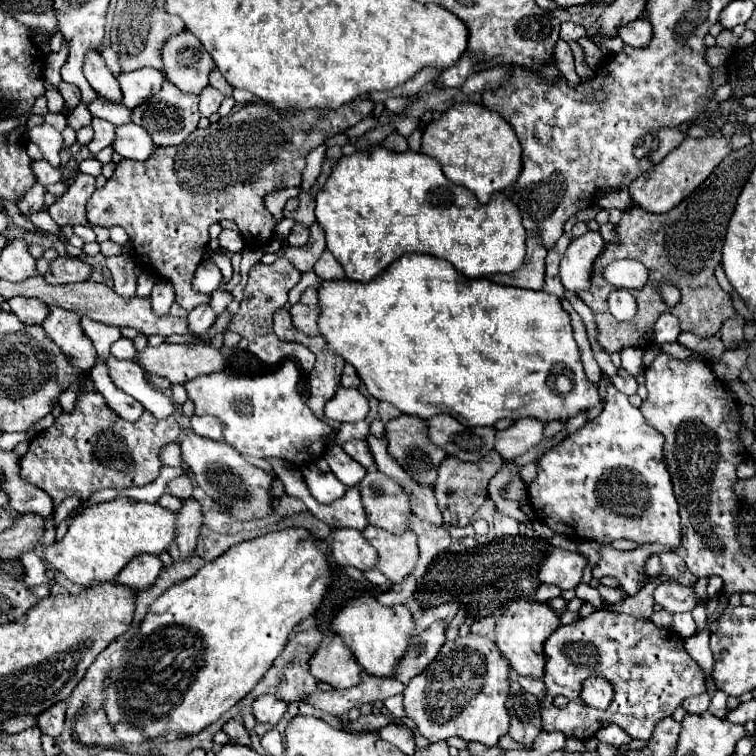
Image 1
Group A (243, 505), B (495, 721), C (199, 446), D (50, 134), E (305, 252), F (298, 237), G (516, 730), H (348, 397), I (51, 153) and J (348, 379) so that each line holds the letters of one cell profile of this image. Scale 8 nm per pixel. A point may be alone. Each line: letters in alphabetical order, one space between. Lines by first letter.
A C
B
D I
E
F
G
H
J

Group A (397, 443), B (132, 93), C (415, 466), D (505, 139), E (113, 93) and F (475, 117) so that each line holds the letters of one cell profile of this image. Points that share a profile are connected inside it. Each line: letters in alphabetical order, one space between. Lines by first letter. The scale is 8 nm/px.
A C
B
D F
E

